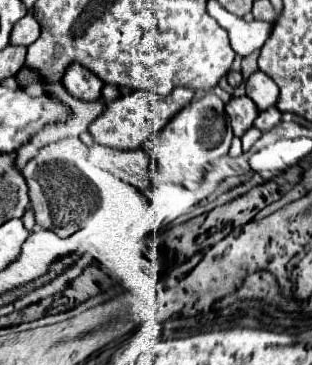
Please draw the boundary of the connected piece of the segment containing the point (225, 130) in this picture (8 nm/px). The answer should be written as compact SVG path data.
M206 94L198 102L190 102L188 106L184 106L160 134L154 134L144 144L144 150L152 158L154 182L172 182L190 186L202 178L204 164L208 164L210 158L224 156L228 152L230 142L232 142L232 126L224 112L224 104L218 96Z

